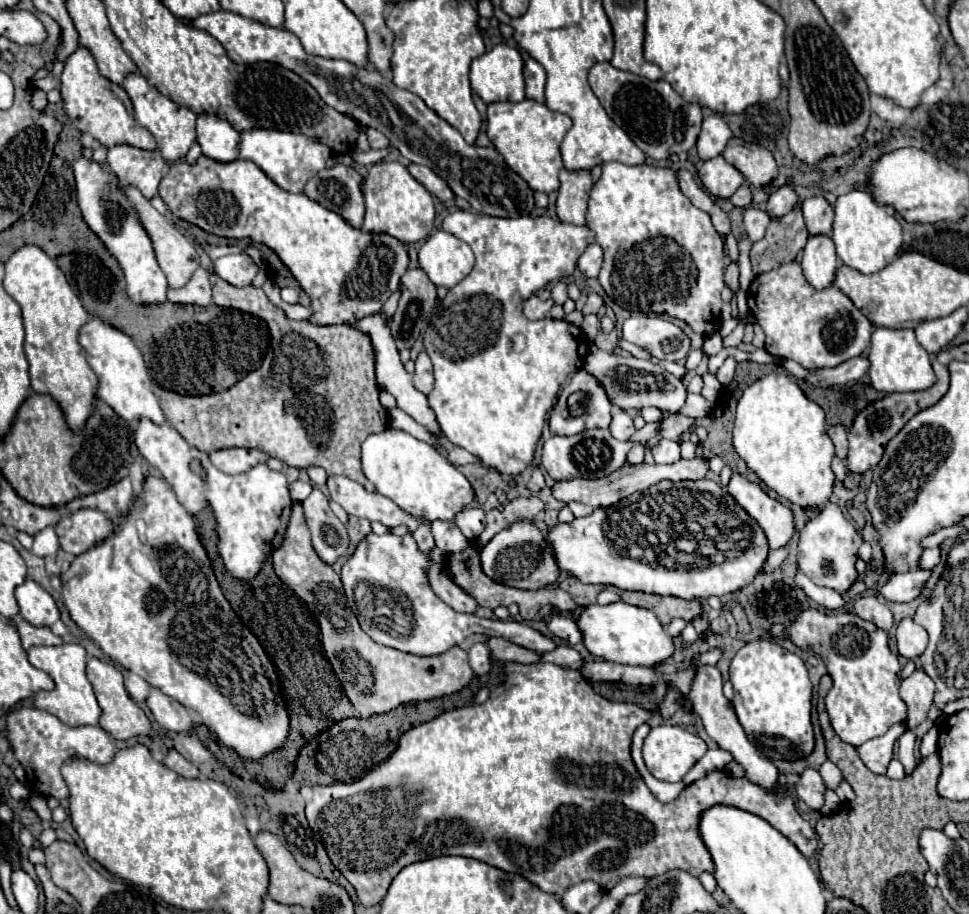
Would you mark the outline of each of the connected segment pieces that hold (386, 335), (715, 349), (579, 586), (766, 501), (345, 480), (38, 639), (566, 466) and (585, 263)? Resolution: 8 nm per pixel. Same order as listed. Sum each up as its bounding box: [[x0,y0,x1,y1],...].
[[353,313,441,435],[703,333,723,357],[557,575,601,607],[727,475,793,549],[327,475,421,533],[17,621,63,649],[543,423,661,481],[579,243,603,277]]

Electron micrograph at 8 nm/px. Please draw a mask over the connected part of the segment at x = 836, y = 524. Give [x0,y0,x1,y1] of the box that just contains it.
[797,503,863,593]

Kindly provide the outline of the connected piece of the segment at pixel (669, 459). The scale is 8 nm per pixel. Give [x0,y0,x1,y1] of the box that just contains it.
[653,441,681,465]

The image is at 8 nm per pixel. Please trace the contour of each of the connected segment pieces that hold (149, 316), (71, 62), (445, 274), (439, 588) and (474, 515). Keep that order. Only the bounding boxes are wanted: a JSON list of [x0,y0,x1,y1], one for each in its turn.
[[57,253,271,395],[59,47,155,151],[419,231,473,287],[425,563,477,613],[455,509,485,541]]

